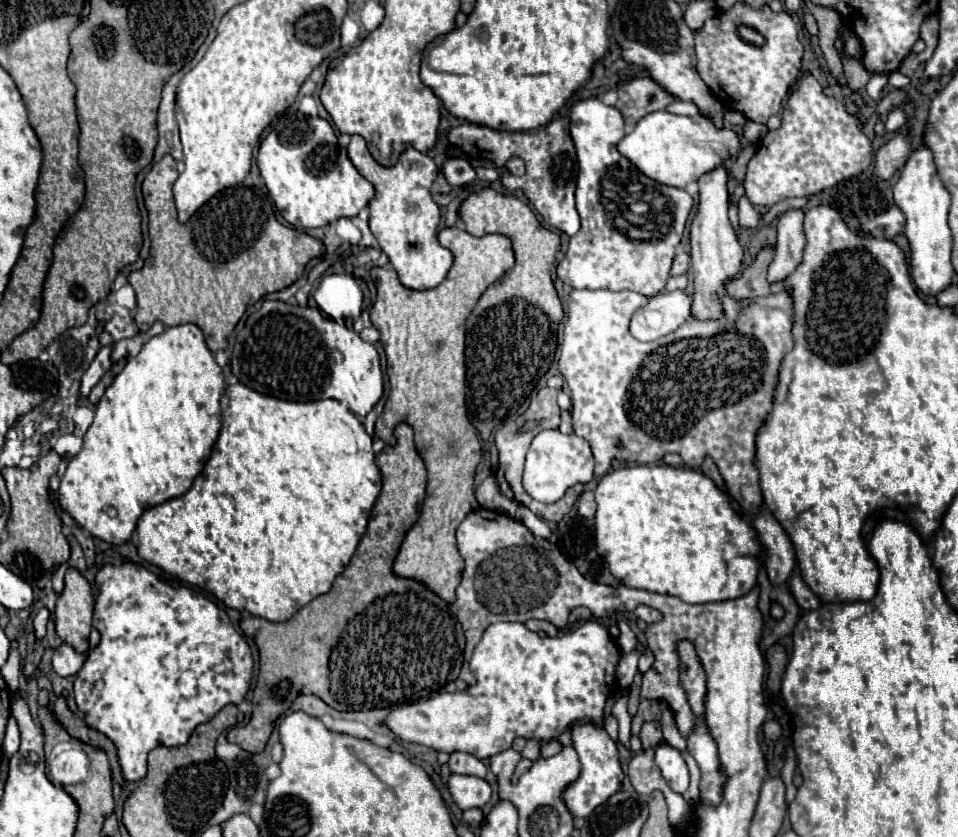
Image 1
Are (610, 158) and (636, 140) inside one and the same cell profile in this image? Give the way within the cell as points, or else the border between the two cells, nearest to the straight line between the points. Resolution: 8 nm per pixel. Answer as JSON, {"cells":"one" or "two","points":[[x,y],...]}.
{"cells":"two","points":[[627,130],[626,136],[617,144],[617,150],[635,168],[638,168],[651,180],[659,182],[659,184],[687,189]]}

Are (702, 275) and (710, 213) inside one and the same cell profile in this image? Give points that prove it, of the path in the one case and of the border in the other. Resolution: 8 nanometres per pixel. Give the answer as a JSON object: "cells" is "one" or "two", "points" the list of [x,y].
{"cells":"one","points":[[713,247]]}

